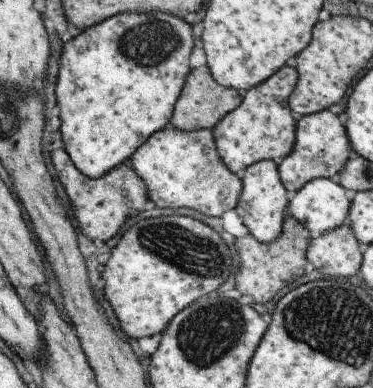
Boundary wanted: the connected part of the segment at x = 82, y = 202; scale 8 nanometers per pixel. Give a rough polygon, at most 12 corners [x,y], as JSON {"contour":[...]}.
{"contour":[[63,148],[51,163],[85,237],[106,242],[150,206],[129,163],[83,175]]}

